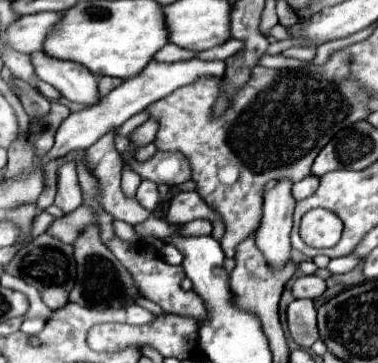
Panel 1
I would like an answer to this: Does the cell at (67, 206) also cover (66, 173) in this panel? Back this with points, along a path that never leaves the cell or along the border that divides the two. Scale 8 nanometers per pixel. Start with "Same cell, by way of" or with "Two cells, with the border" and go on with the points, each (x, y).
Same cell, by way of (65, 190)

